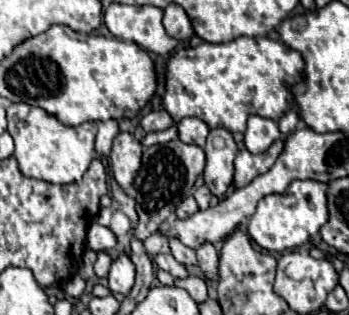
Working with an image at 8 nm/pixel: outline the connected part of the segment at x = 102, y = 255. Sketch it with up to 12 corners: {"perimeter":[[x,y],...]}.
{"perimeter":[[97,252],[97,278],[107,278],[113,258]]}

